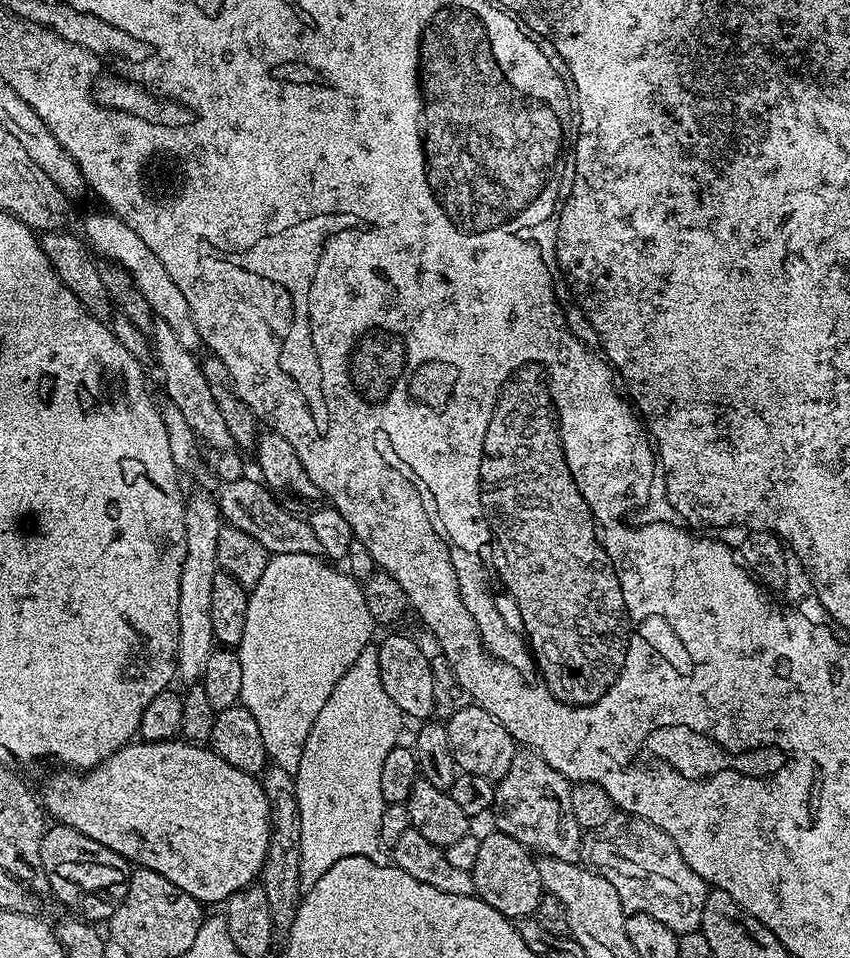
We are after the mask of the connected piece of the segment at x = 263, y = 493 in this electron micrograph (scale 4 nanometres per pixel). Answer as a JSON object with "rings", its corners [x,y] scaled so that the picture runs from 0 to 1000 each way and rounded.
{"rings":[[[288,497],[278,503],[259,505],[255,510],[254,523],[262,544],[302,563],[316,579],[362,577],[369,580],[379,578],[374,562],[371,561],[369,553],[366,553],[361,542],[344,537],[327,526],[328,521],[324,515],[312,508],[309,502],[301,499],[296,501],[294,497]]]}

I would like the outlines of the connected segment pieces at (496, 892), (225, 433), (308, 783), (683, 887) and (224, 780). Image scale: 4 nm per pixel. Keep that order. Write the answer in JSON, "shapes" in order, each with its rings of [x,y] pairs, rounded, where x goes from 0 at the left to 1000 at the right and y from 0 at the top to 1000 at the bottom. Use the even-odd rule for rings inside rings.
{"shapes":[[[[582,866],[575,868],[575,873],[571,872],[565,878],[562,900],[558,900],[554,908],[555,920],[560,926],[559,934],[564,935],[566,939],[571,939],[576,946],[581,946],[581,950],[586,950],[592,956],[599,958],[625,957],[642,935],[639,922],[633,912],[632,895],[615,881],[611,881],[608,877],[595,872],[594,868]]],[[[180,333],[176,348],[182,383],[188,383],[188,392],[193,396],[193,409],[196,421],[209,424],[219,436],[220,444],[227,449],[232,460],[246,463],[253,470],[268,470],[274,467],[271,449],[256,428],[256,420],[252,420],[252,411],[247,411],[247,399],[242,399],[239,379],[232,368],[219,365],[214,357],[209,357],[205,344],[195,336]]],[[[434,674],[421,683],[421,691],[398,708],[388,729],[384,729],[384,737],[369,749],[369,758],[365,758],[365,766],[360,770],[360,779],[355,779],[355,795],[351,795],[351,804],[346,808],[348,832],[351,833],[351,850],[355,858],[355,904],[354,920],[366,921],[374,918],[393,900],[413,894],[429,894],[441,898],[444,902],[456,902],[458,890],[445,871],[449,859],[449,795],[454,795],[454,787],[467,780],[471,759],[478,755],[476,748],[459,733],[459,724],[449,720],[449,704],[445,704],[445,683],[442,676]]],[[[726,850],[713,862],[695,865],[693,873],[696,874],[689,877],[691,901],[722,925],[736,953],[765,954],[765,958],[774,958],[774,962],[798,975],[822,970],[835,924],[807,904],[807,896],[802,896],[788,871],[749,852]]],[[[215,770],[153,775],[113,802],[100,806],[71,804],[53,816],[49,839],[66,860],[76,860],[101,871],[101,875],[111,875],[111,879],[120,879],[156,903],[200,916],[209,929],[219,929],[241,946],[268,941],[276,931],[295,924],[311,907],[318,843],[309,817],[298,807],[271,800],[248,780]]]]}

